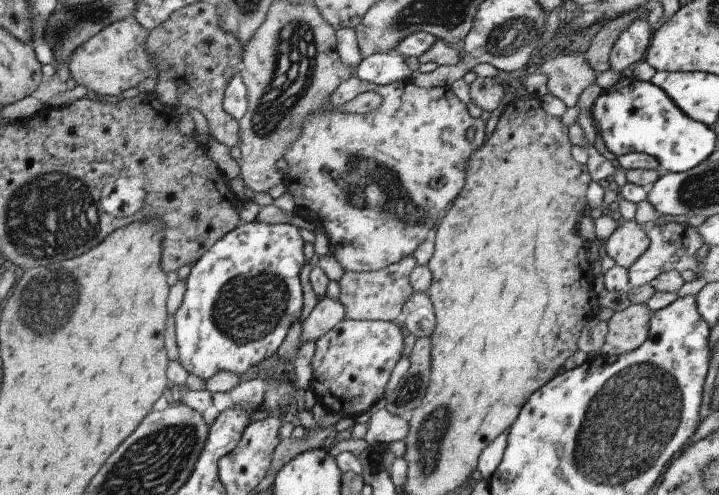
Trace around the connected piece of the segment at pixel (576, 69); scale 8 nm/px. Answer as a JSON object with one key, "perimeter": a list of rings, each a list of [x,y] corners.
{"perimeter":[[[583,53],[564,55],[545,60],[537,68],[536,74],[547,77],[545,86],[547,94],[559,99],[567,108],[572,108],[579,94],[595,84],[596,74],[589,70]]]}

